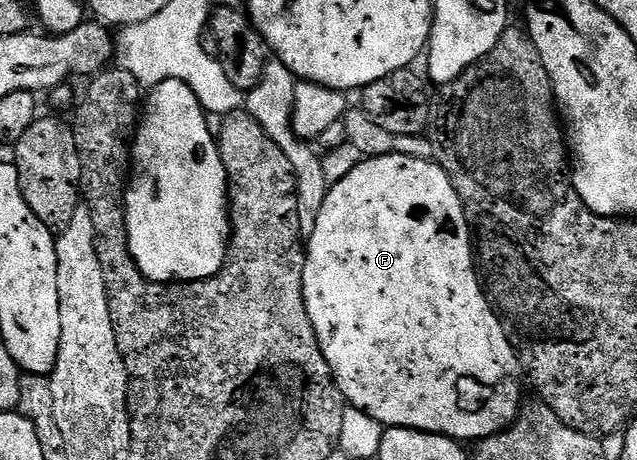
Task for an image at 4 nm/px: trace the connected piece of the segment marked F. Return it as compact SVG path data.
M391 152L385 156L369 156L359 161L340 181L333 183L326 194L326 202L322 202L322 214L318 214L318 222L314 226L314 234L306 237L306 255L304 258L304 301L306 302L306 310L310 314L310 322L314 326L314 334L318 338L318 346L322 350L322 354L326 358L326 362L332 371L332 377L336 380L336 384L340 387L341 394L344 395L345 401L351 407L362 410L366 414L370 414L370 418L374 418L379 424L385 428L413 428L419 432L433 432L439 436L449 436L452 440L461 442L479 442L490 438L494 434L504 432L514 421L516 415L520 412L520 405L524 388L520 385L520 376L522 380L522 369L520 359L514 350L514 346L510 342L510 338L506 338L506 330L502 326L502 322L496 317L496 311L490 306L484 290L480 286L480 278L476 275L476 261L474 259L474 245L472 243L472 231L468 229L468 219L466 218L466 210L462 206L462 198L458 198L458 190L454 190L454 182L450 182L450 178L446 174L446 170L435 159L423 160L422 158L406 158L406 154L398 154Z

